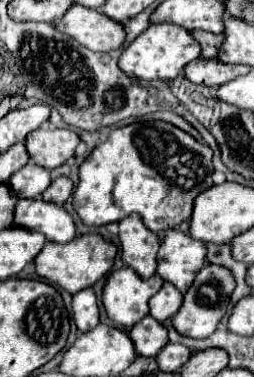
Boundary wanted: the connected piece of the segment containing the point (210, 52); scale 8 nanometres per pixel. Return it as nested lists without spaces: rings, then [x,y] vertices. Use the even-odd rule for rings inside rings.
[[[197,30],[193,34],[193,38],[197,38],[197,42],[201,44],[201,56],[203,58],[217,58],[219,46],[223,42],[223,34],[211,34],[211,32]]]

